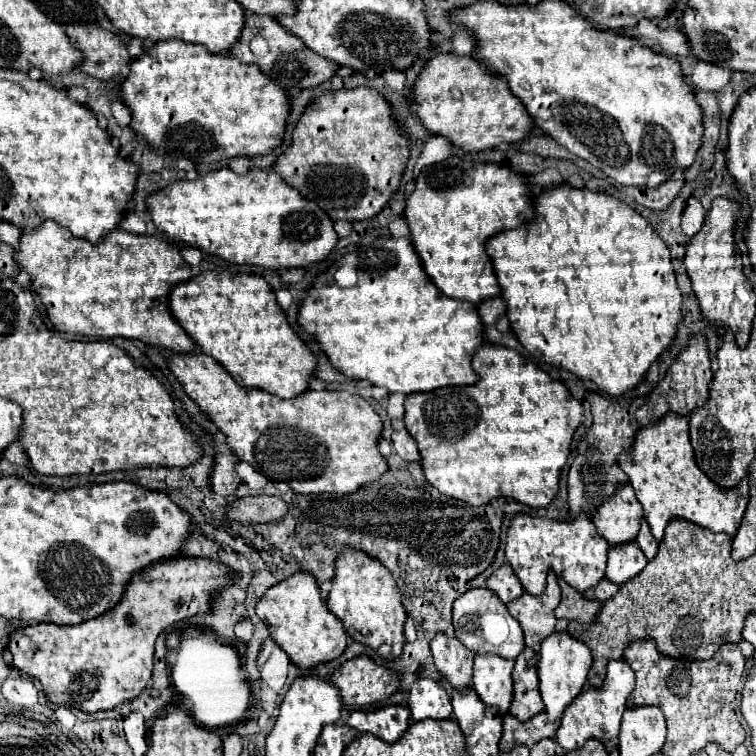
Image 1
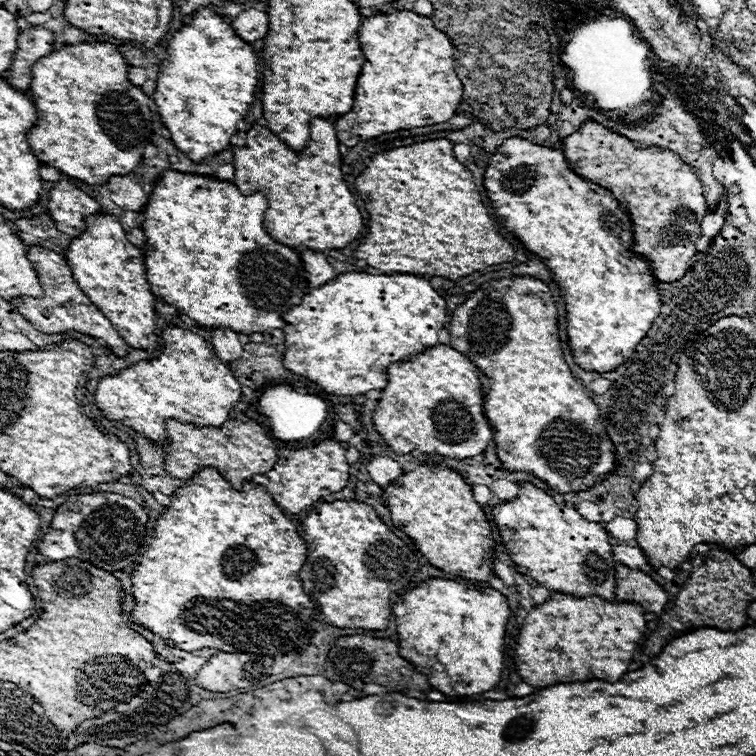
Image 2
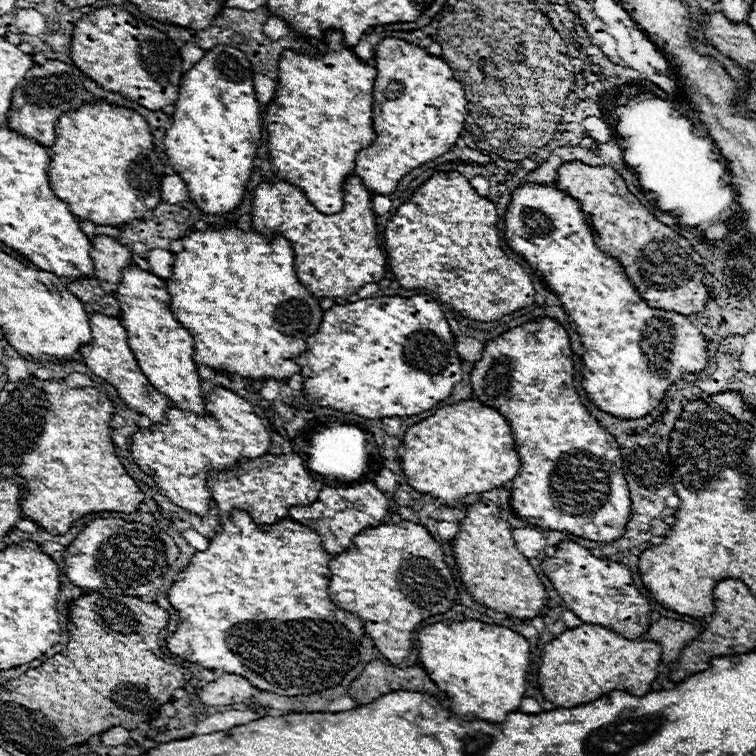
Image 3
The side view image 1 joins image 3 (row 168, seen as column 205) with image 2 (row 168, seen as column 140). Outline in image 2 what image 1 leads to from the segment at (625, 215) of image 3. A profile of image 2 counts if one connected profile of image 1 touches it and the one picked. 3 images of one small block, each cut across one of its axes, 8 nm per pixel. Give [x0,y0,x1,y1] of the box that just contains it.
[562,120,708,284]

